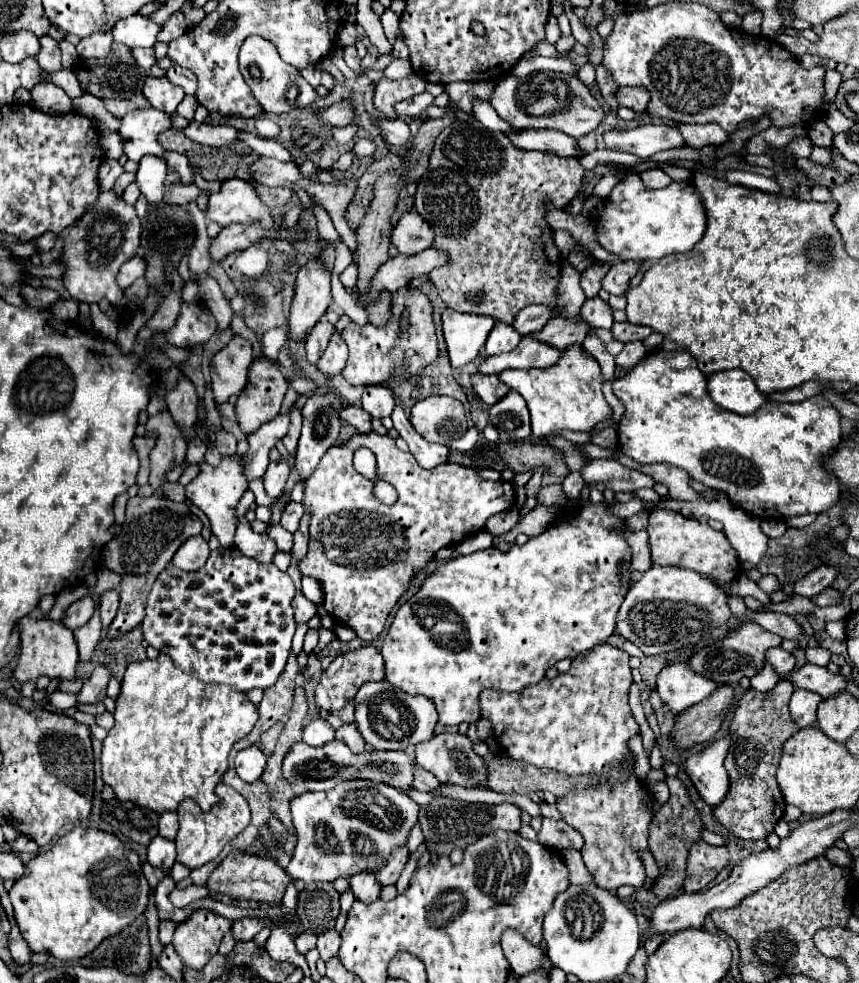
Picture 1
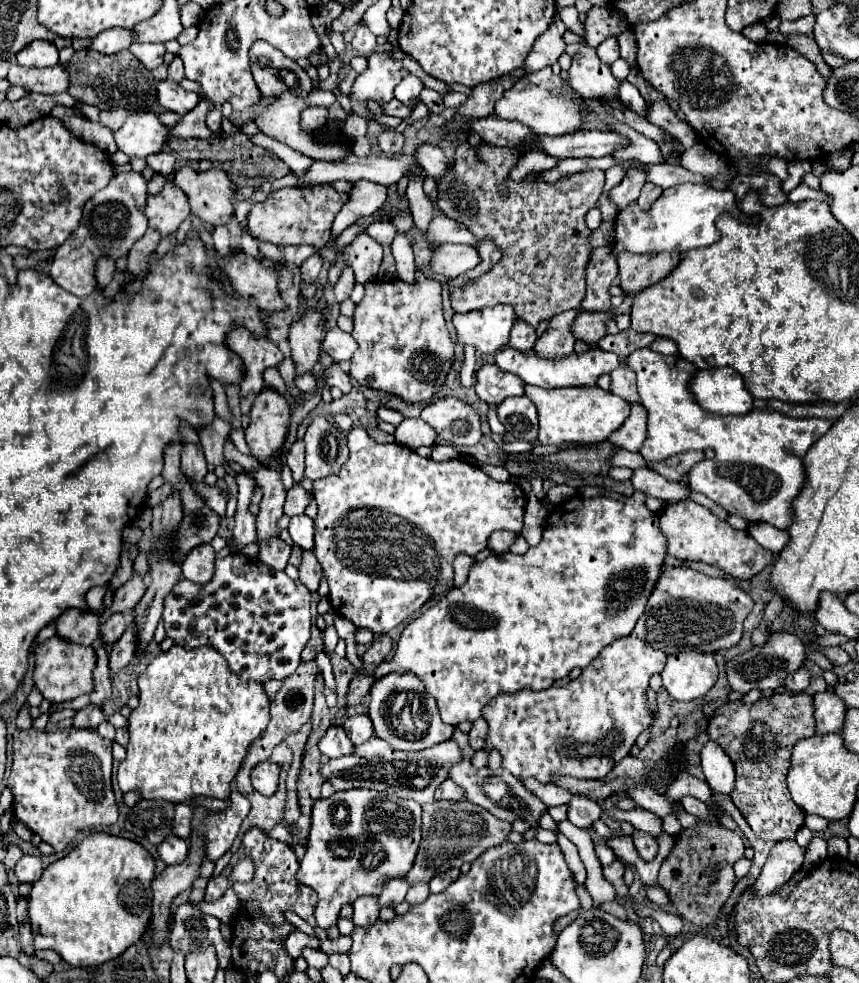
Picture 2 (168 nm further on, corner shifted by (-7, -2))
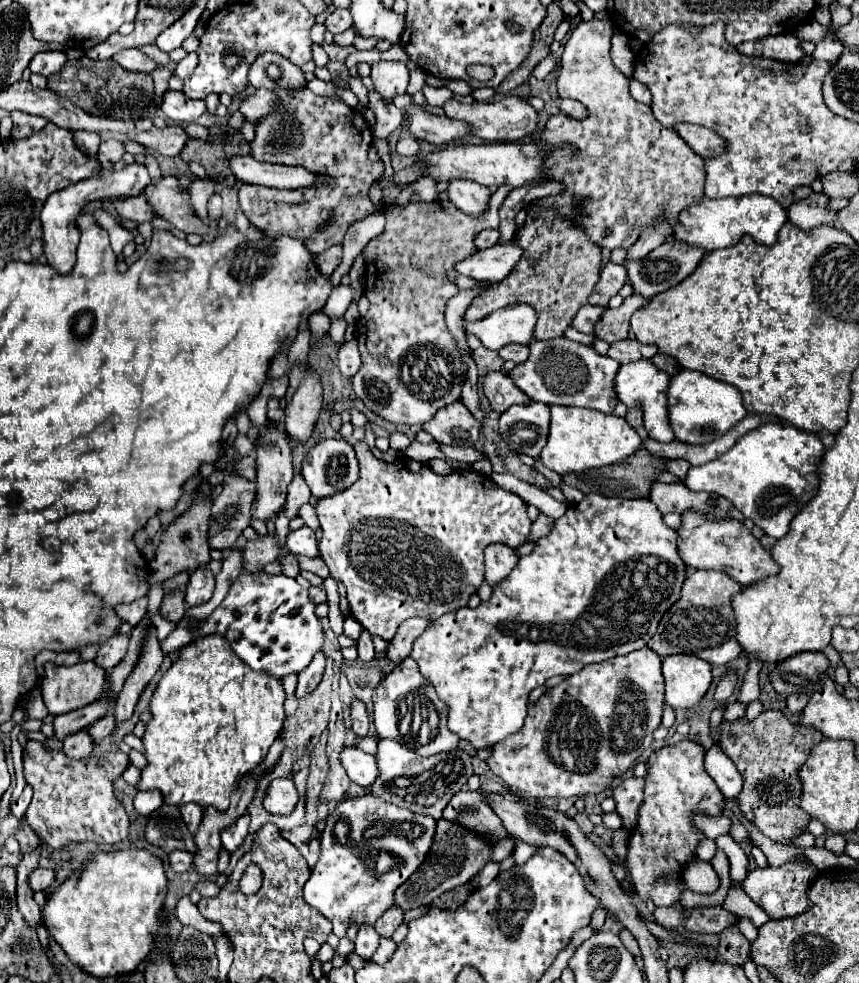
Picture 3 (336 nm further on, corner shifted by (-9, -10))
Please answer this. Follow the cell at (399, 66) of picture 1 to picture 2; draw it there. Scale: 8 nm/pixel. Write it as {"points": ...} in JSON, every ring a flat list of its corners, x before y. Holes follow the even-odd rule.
{"points":[[391,51,376,52,368,56,368,68,366,72,362,72,354,86,352,86,352,92,350,92,350,98,354,100,362,100,366,102,368,98,376,98,378,104,384,104,384,102,390,102,394,98,394,88,400,84,402,76,400,76,400,70,402,70,402,62,400,60,394,60,391,56]]}

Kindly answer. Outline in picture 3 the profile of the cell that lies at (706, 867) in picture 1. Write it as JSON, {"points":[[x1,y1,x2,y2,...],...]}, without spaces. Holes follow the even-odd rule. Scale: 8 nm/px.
{"points":[[784,864,780,868,766,868,766,870,750,870,746,880,742,882,742,890,750,896,756,898,756,904,776,904,776,908,764,908,770,918,788,918,802,914,810,904,808,904,808,888,816,878,814,868,802,868,800,864]]}

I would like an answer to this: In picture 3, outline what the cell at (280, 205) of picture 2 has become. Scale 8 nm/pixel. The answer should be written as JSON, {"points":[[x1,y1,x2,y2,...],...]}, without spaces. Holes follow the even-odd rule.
{"points":[[308,88,298,92,278,92,286,112,268,114,256,126,252,156,260,162,278,162,288,166,304,166,318,174,332,176,332,184,302,190,276,190,266,186,242,184,240,208,254,228,262,234,292,236,304,240,312,254,320,254,332,244,340,244,346,228,372,212,368,188,384,174,382,162,368,160,372,132,360,112,348,108,334,96,316,96],[288,156,288,162,284,158],[274,158,274,160,272,160]]}

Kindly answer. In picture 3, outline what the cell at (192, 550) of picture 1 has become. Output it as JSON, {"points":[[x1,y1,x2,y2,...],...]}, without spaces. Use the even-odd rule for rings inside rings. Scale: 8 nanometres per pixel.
{"points":[[208,564,198,566,190,574,190,580,186,586,186,604,188,606,200,606,200,604,210,600,212,592,214,592,214,574,210,572]]}

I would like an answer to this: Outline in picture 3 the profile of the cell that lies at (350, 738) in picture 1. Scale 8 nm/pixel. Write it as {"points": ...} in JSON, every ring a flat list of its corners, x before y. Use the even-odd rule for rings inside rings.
{"points":[[354,698,352,702,352,730,358,738,364,738,368,736,368,730,370,730,370,722,368,722,368,714,366,714,366,708,360,700]]}

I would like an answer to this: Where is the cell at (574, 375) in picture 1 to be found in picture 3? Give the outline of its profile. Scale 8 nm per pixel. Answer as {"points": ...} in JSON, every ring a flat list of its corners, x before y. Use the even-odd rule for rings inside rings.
{"points":[[550,406,550,434,540,460,558,474,590,470,624,460,640,448,640,442,638,432,616,414,604,414,590,408]]}

